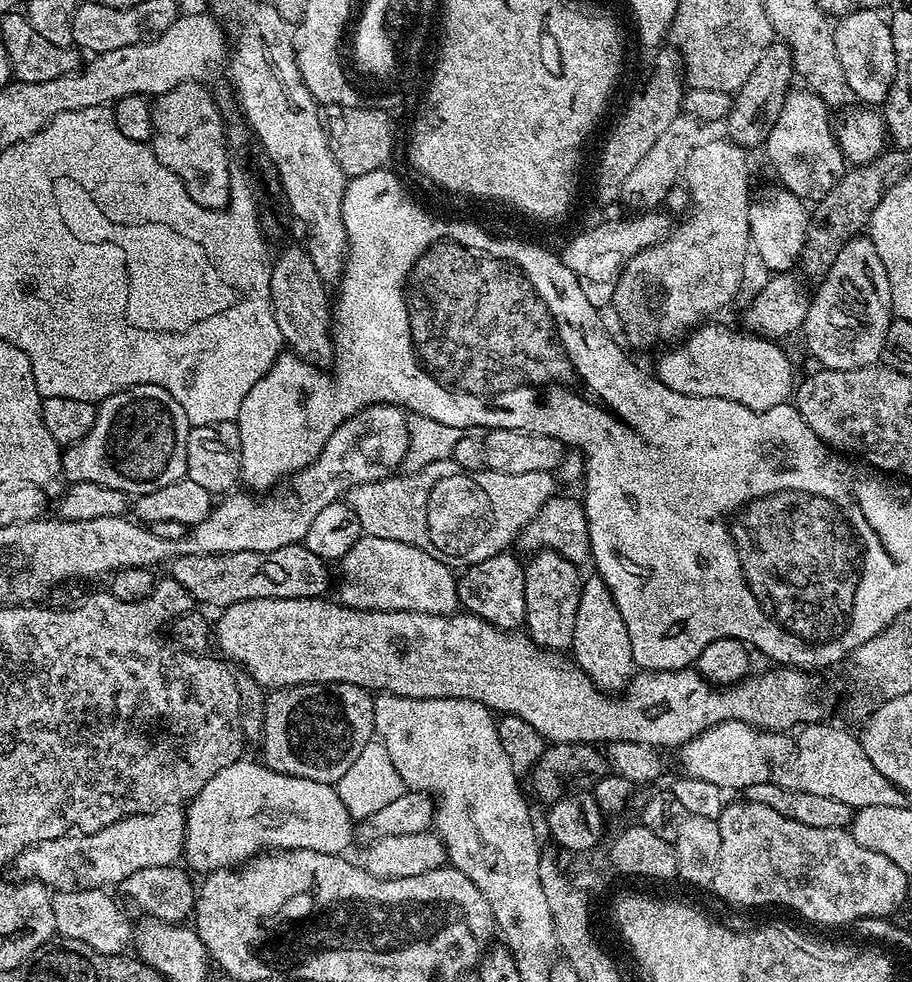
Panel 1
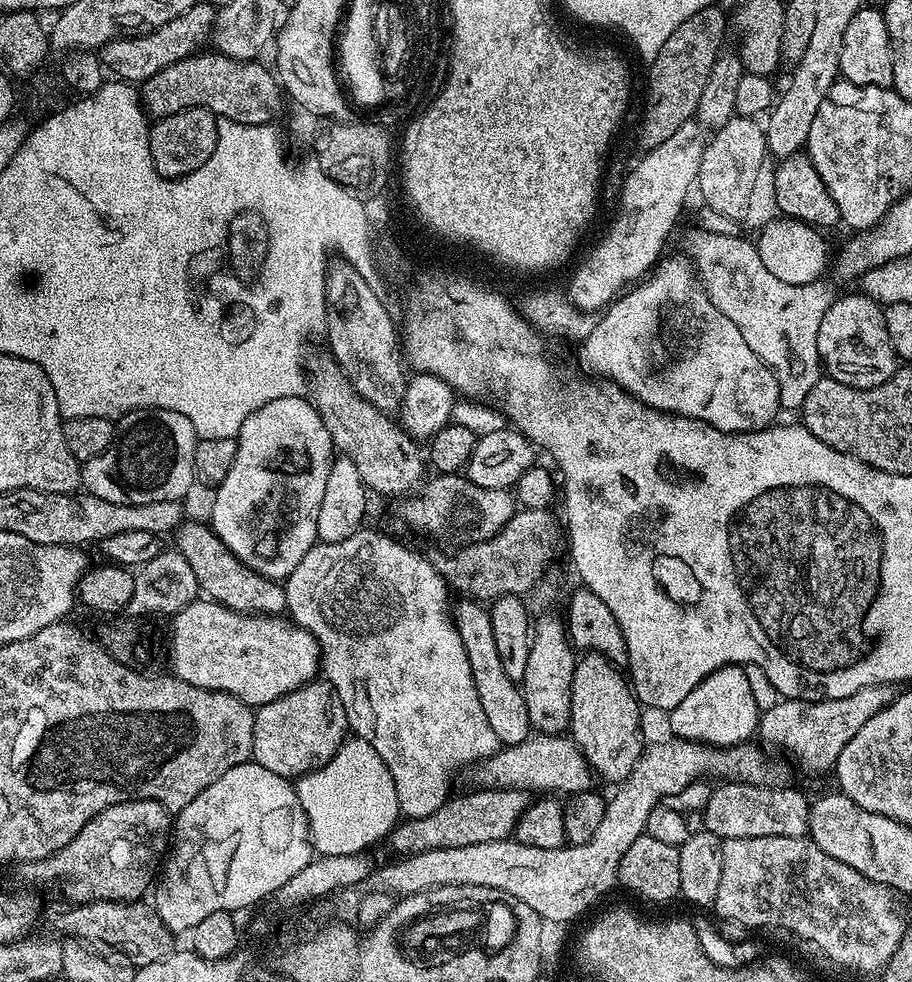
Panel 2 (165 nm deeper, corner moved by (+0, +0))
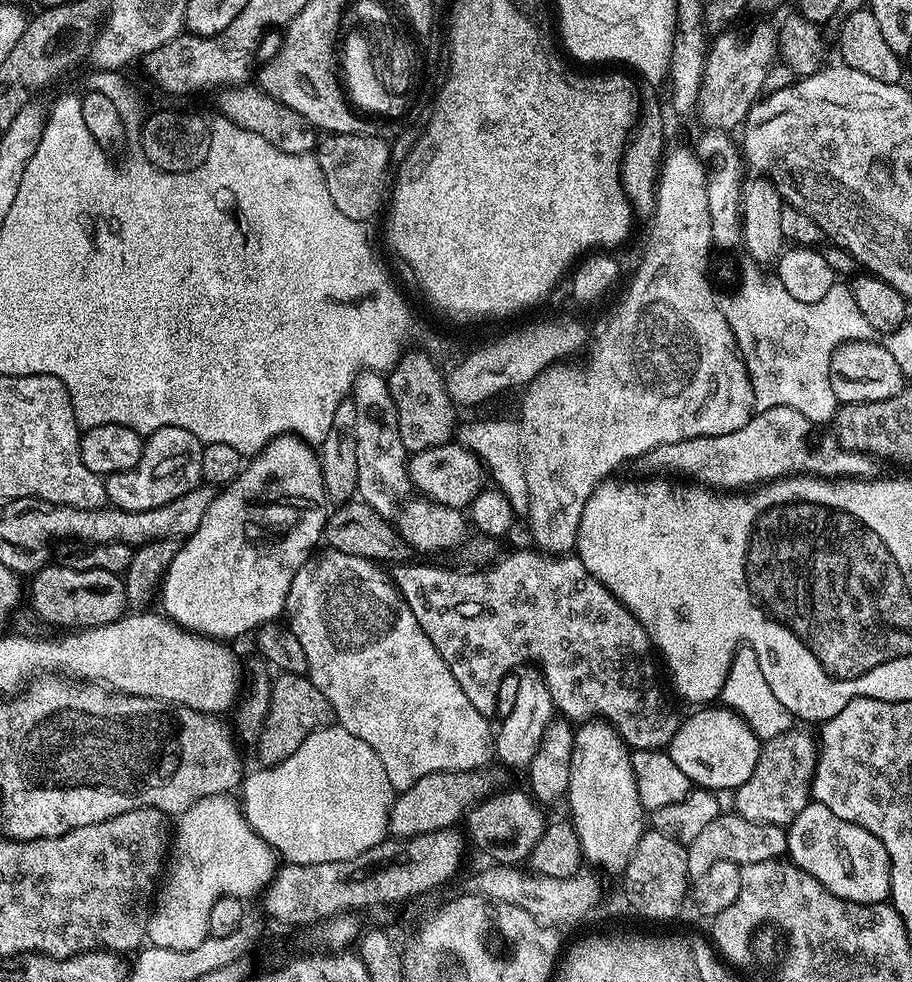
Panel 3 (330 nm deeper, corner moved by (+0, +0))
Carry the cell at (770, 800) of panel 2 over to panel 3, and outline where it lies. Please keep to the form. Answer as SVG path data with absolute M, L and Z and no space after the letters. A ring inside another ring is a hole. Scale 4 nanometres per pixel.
M721 814L690 842L688 849L688 874L695 878L709 870L710 866L719 860L729 860L730 862L743 866L754 862L766 862L767 860L779 860L788 851L788 834L781 825L759 824L750 822L746 818L735 814Z

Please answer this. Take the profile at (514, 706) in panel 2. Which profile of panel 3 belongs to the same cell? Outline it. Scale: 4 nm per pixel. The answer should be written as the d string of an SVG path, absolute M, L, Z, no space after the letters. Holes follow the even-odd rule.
M530 548L530 550L516 550L498 560L499 558L495 561L496 566L488 568L484 572L460 572L432 564L412 564L413 562L397 563L390 570L393 584L403 594L404 601L410 606L414 618L418 619L423 632L434 642L435 649L442 654L443 660L450 666L451 674L465 691L466 698L470 698L474 708L483 716L493 717L496 713L498 687L501 686L502 678L511 675L512 671L529 662L535 662L540 673L544 675L544 681L550 690L555 707L563 719L569 722L583 722L597 718L607 720L623 738L624 743L634 750L654 749L659 751L668 747L677 732L680 716L677 716L674 709L668 708L665 696L656 685L654 645L649 638L648 629L642 626L636 616L604 584L590 574L580 557L575 554L545 553Z

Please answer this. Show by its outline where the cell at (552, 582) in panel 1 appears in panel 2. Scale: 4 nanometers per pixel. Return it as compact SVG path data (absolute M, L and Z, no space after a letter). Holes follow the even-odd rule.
M541 615L535 621L532 649L522 681L522 693L531 727L537 733L559 736L569 731L572 722L570 706L578 652L569 639L565 621L552 615Z

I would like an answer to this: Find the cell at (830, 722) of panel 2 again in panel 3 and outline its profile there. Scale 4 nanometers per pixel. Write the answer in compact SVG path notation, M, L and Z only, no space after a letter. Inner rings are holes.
M794 726L788 732L763 741L758 764L748 781L734 792L735 815L759 824L787 826L810 802L812 775L816 769L818 740L815 735Z

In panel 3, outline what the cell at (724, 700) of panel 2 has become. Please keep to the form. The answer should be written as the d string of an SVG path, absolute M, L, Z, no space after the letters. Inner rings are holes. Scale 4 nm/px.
M706 706L697 709L696 712L686 717L679 723L676 734L666 748L668 756L681 767L682 774L690 778L695 787L708 791L723 792L722 790L735 791L749 780L758 764L763 748L760 737L749 729L748 723L735 711L723 706Z

